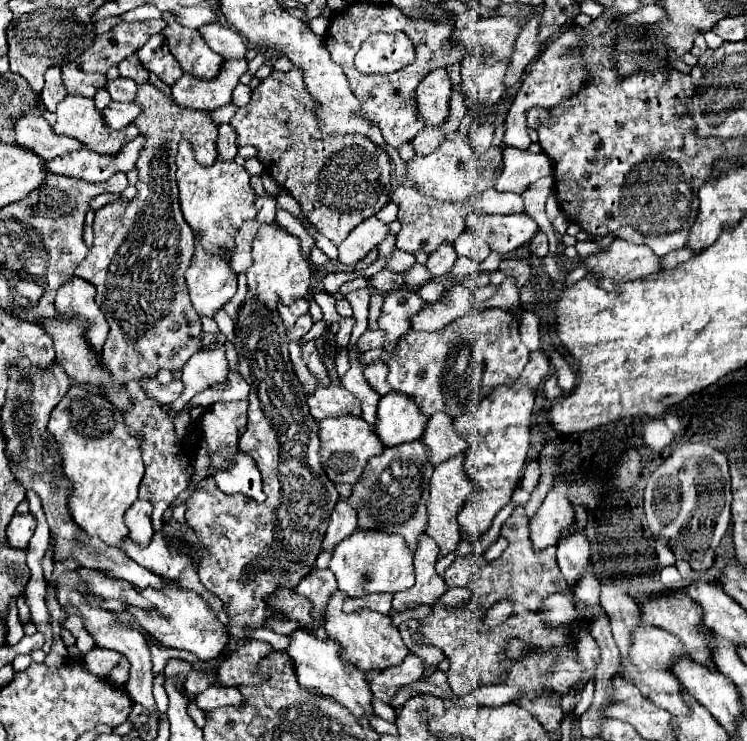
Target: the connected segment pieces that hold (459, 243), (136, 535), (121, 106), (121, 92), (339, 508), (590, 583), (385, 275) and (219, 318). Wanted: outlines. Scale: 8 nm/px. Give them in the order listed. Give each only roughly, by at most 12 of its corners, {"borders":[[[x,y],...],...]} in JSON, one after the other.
{"borders":[[[466,233],[454,241],[458,255],[484,261],[492,253],[484,239]],[[136,501],[124,521],[136,545],[150,545],[150,501]],[[110,103],[102,111],[108,129],[122,129],[138,117],[134,103]],[[124,77],[106,81],[112,101],[134,101],[136,83]],[[340,499],[330,517],[324,537],[324,551],[356,531],[354,509]],[[589,561],[586,573],[574,588],[576,599],[587,606],[600,604],[600,585]],[[388,269],[370,277],[376,291],[402,289],[402,273]],[[223,308],[214,321],[227,341],[235,338],[234,324]]]}

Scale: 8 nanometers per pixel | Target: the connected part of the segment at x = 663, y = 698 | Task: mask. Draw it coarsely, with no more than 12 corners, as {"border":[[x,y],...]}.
{"border":[[658,627],[634,631],[630,681],[658,707],[686,717],[672,671],[690,653]]}

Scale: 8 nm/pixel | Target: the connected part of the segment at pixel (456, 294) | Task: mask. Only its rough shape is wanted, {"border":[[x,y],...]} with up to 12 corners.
{"border":[[452,285],[410,317],[414,331],[440,331],[472,311],[474,291]]}

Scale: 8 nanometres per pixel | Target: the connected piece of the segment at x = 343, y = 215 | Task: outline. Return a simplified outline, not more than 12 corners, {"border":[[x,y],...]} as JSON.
{"border":[[298,67],[230,119],[334,245],[388,203],[388,155],[322,139]]}

